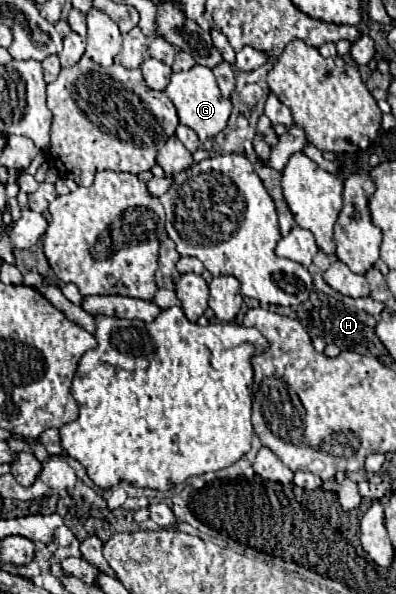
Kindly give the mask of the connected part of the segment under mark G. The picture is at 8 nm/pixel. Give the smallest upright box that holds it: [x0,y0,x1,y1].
[164,65,232,141]

